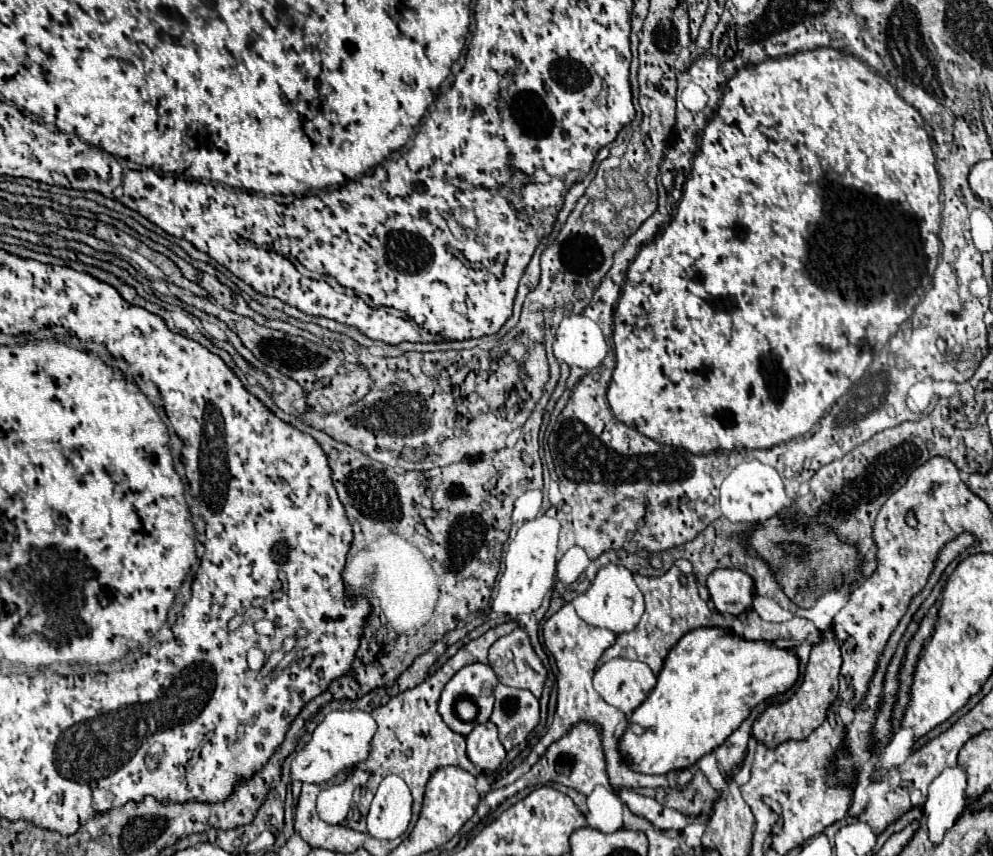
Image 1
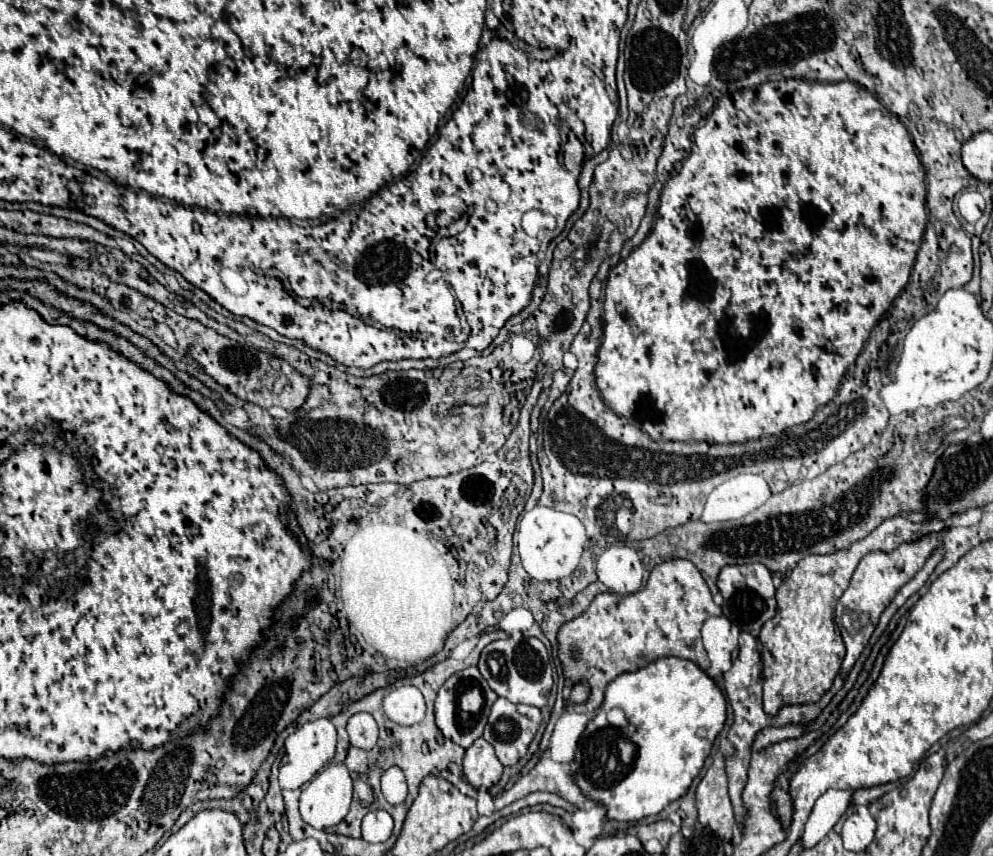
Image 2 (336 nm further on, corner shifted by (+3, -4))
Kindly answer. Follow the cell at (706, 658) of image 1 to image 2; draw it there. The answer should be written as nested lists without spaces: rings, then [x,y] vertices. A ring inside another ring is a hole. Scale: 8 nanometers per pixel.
[[[663,657],[635,673],[627,673],[627,675],[619,675],[619,679],[613,679],[605,691],[605,701],[601,705],[601,709],[597,711],[597,715],[593,717],[593,721],[587,725],[587,729],[583,731],[581,739],[579,739],[579,749],[577,749],[577,769],[575,769],[575,781],[579,783],[579,787],[583,787],[583,793],[597,799],[599,803],[607,805],[607,817],[611,819],[617,819],[617,821],[639,821],[647,815],[657,815],[667,803],[679,799],[679,795],[683,795],[687,791],[687,787],[691,785],[691,781],[701,773],[701,767],[705,763],[705,757],[711,753],[711,747],[713,747],[713,741],[715,737],[721,733],[723,725],[725,725],[725,719],[727,719],[727,701],[721,693],[721,689],[717,687],[717,683],[693,661],[687,661],[687,659],[679,659],[679,657]],[[611,709],[621,709],[625,713],[625,719],[627,719],[627,725],[625,727],[613,727],[609,721],[607,721],[607,713]]]

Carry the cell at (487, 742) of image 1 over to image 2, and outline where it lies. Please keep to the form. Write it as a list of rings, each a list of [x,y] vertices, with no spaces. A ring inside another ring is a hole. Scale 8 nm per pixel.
[[[483,737],[475,739],[475,743],[465,751],[463,757],[463,771],[467,781],[479,789],[479,787],[491,787],[501,779],[503,765],[499,763],[495,749],[491,743],[487,743]]]

